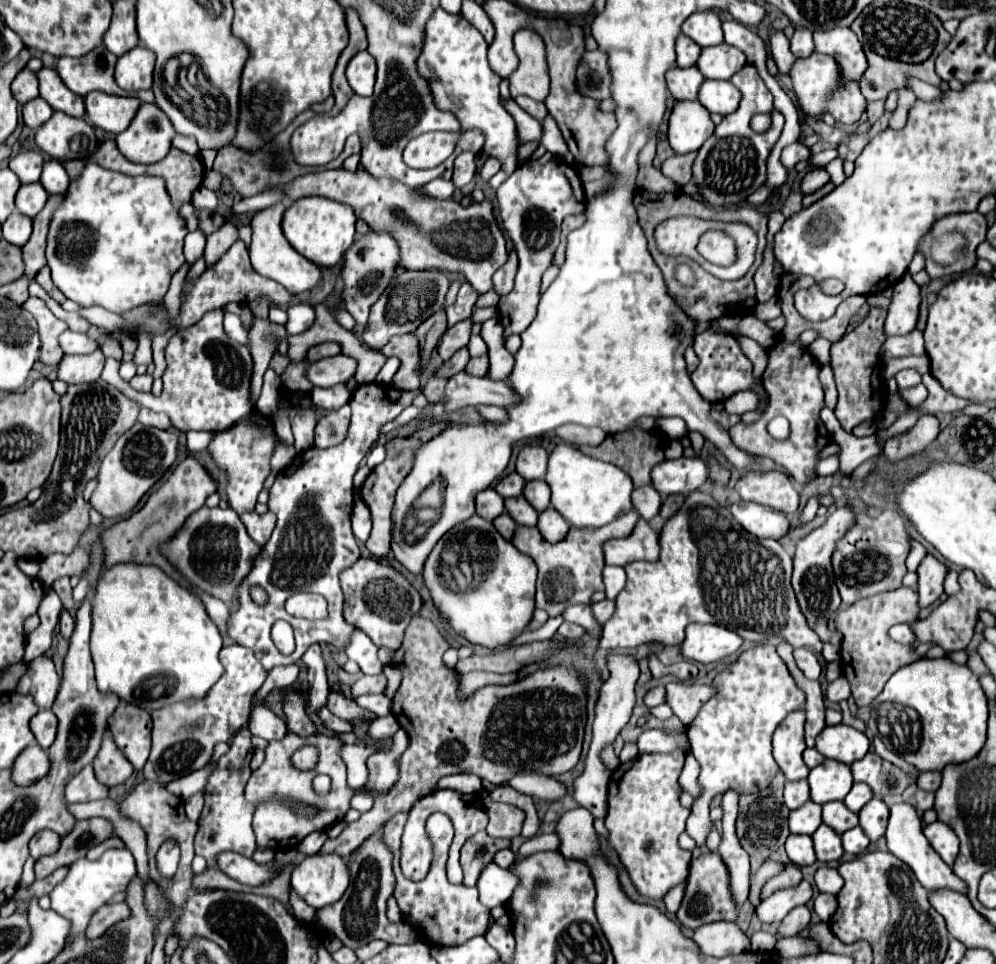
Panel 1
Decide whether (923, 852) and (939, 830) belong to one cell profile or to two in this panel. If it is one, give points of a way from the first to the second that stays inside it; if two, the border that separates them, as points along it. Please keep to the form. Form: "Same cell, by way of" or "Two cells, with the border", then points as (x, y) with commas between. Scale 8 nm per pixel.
Two cells, with the border (922, 828), (922, 832), (931, 844), (931, 847), (947, 865), (952, 866)

